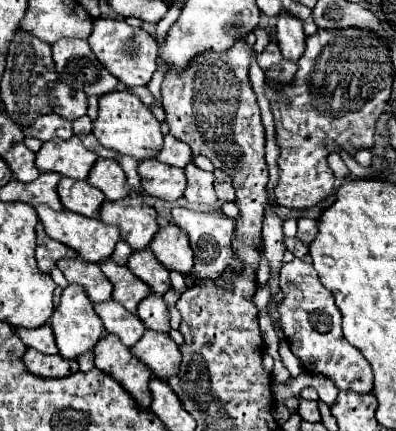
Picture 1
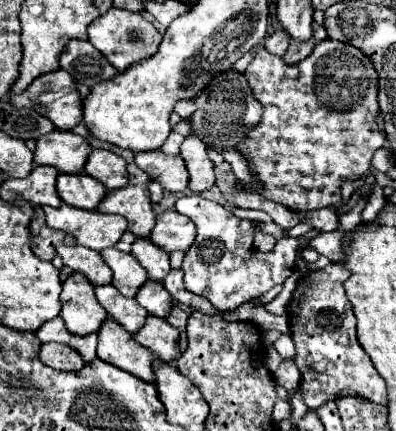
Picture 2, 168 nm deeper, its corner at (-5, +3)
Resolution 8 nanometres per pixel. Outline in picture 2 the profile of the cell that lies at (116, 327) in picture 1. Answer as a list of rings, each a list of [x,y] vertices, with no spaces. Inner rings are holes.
[[[111,283],[95,287],[95,295],[97,301],[107,309],[107,313],[129,333],[135,333],[139,331],[139,327],[143,327],[147,311],[135,299],[123,297]]]

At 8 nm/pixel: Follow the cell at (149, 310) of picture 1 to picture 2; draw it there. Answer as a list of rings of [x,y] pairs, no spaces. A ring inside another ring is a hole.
[[[147,279],[141,285],[135,299],[141,307],[145,307],[151,315],[157,315],[157,317],[167,317],[171,311],[171,301],[173,301],[169,291],[163,287],[163,283],[155,279]]]

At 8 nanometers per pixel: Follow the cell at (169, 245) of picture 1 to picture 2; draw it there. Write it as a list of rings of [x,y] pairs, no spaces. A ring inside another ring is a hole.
[[[167,209],[157,215],[149,239],[167,253],[187,251],[195,241],[195,225],[191,219],[177,213],[175,209]]]

